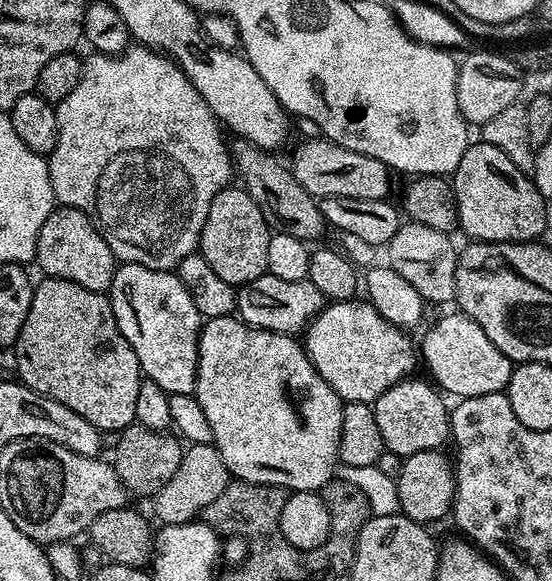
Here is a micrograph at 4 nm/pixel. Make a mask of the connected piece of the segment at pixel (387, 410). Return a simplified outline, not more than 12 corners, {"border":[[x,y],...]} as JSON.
{"border":[[407,376],[372,404],[386,450],[442,450],[450,410],[437,385]]}

